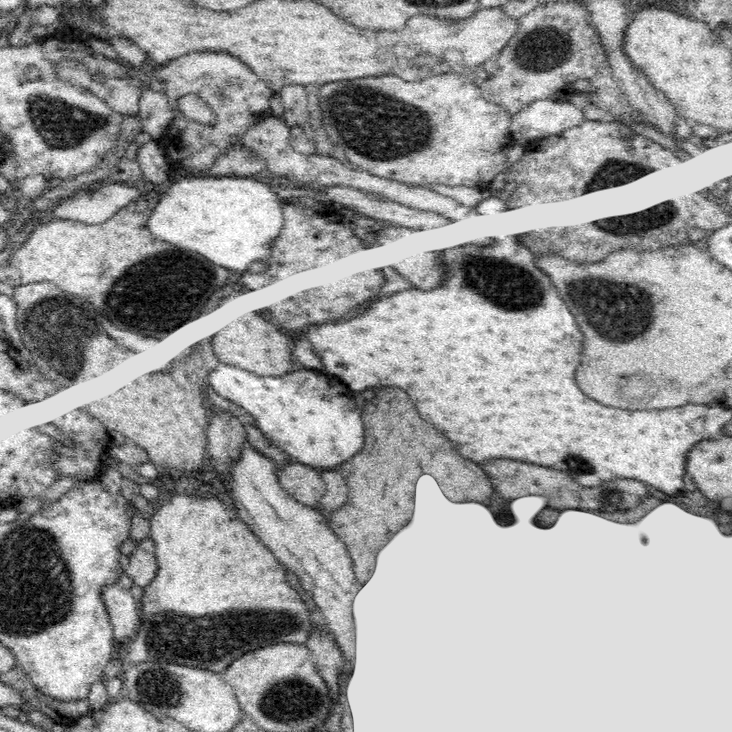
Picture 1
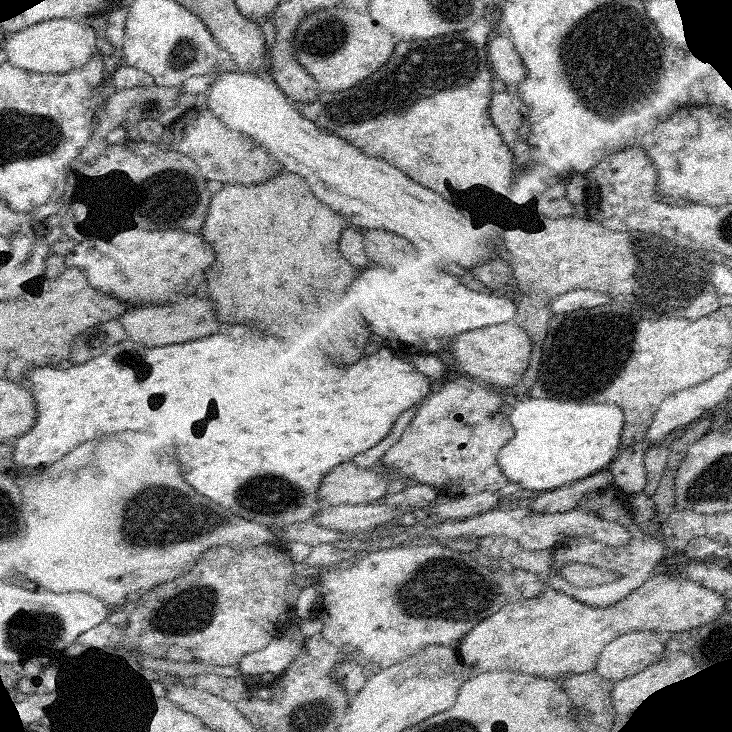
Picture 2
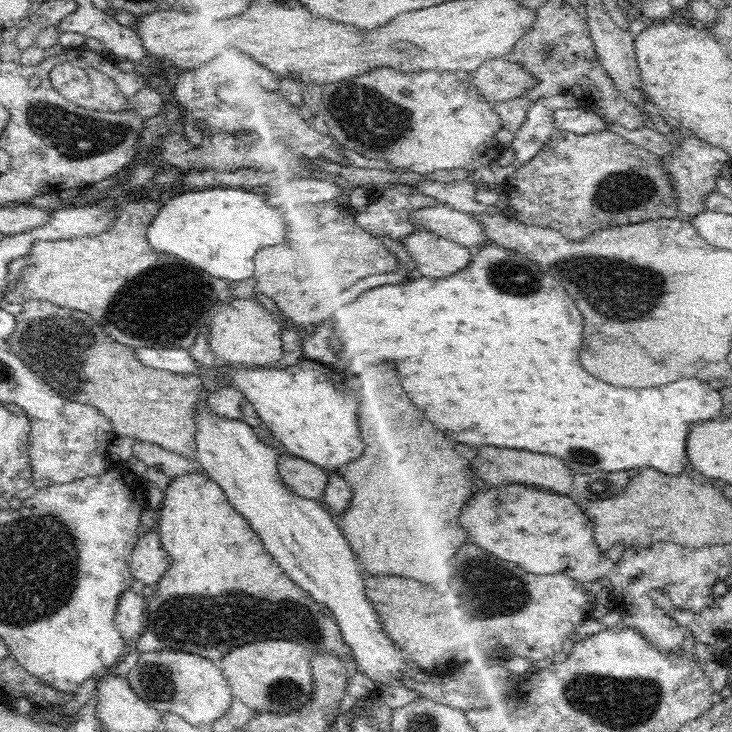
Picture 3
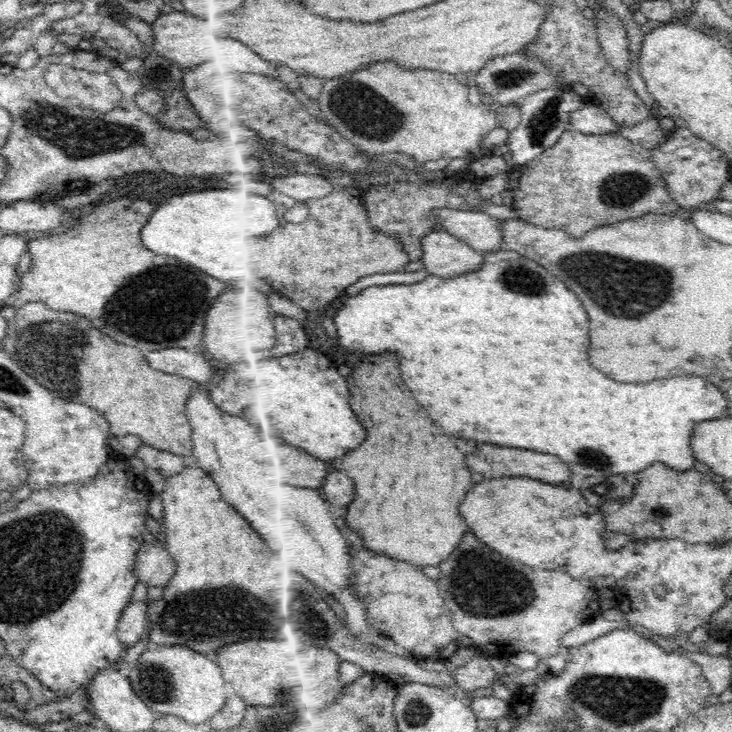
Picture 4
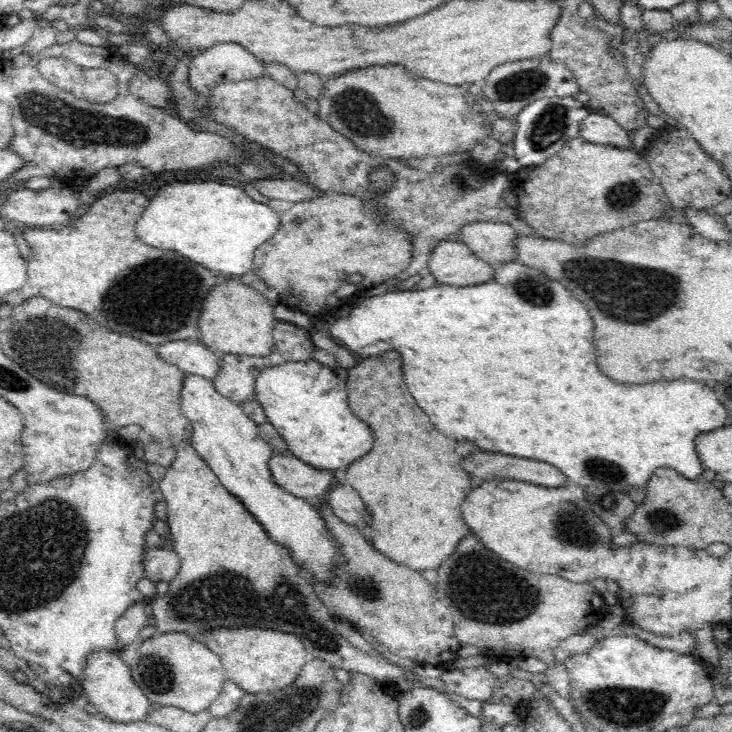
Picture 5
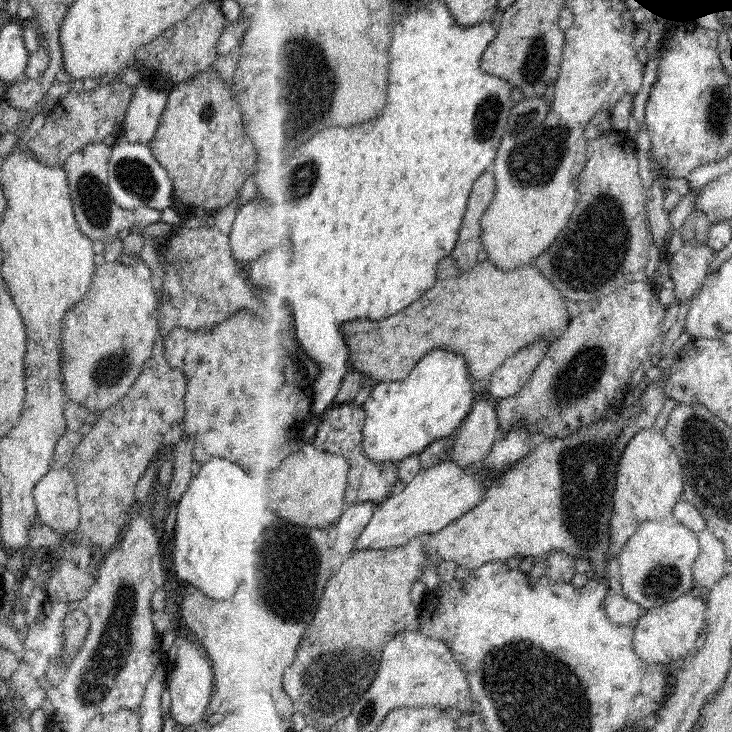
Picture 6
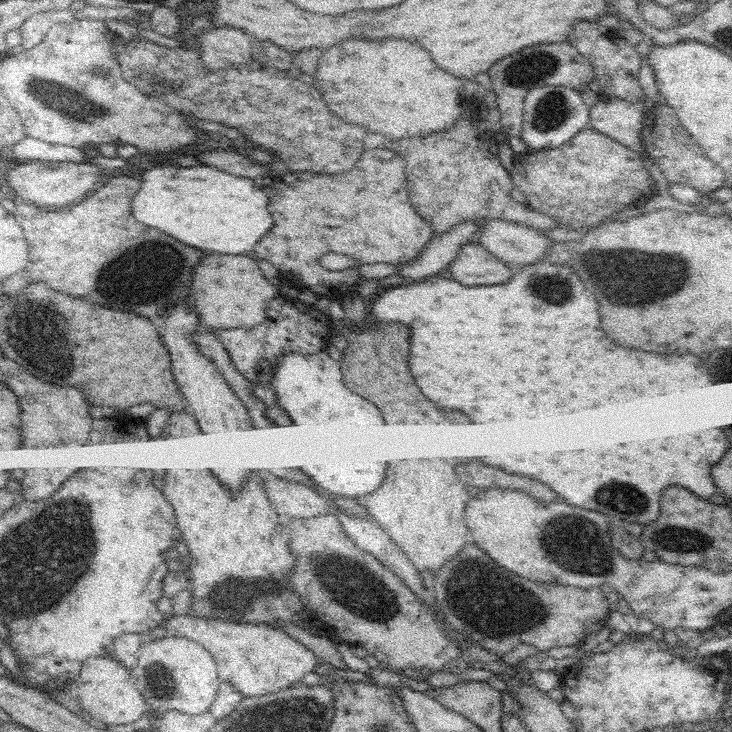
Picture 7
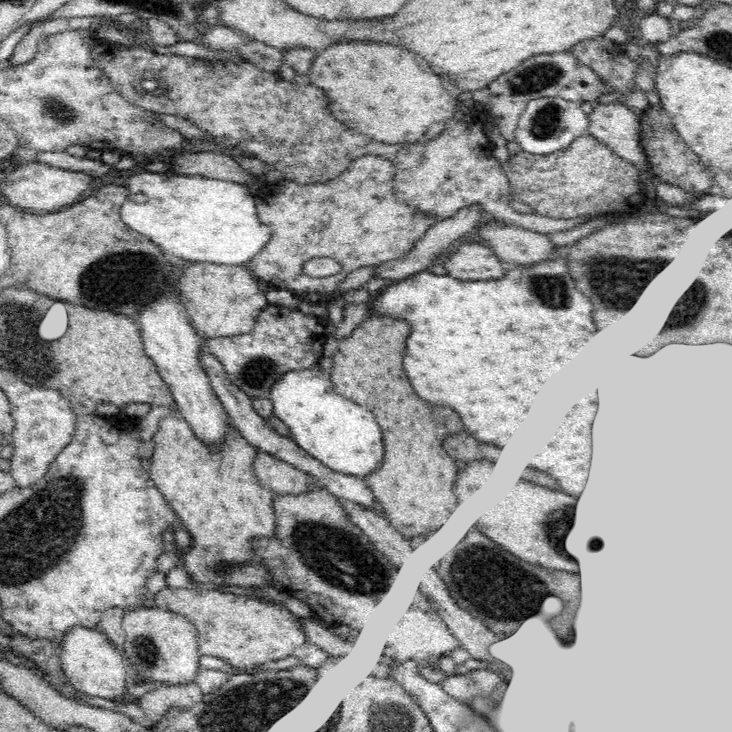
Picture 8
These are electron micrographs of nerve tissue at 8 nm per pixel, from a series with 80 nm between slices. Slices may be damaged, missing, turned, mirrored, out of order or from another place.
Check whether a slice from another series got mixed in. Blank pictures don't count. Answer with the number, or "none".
none

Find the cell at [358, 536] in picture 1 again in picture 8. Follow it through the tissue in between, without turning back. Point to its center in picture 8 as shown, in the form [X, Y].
[415, 486]

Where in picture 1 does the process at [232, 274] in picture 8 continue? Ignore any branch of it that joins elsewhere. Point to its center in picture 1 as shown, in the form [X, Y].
[245, 339]

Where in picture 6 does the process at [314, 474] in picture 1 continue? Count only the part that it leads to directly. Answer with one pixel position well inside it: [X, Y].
[475, 439]

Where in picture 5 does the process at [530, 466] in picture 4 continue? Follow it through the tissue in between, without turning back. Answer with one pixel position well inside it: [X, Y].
[487, 466]

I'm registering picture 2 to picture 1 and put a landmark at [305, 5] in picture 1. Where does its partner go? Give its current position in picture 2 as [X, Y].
[547, 671]

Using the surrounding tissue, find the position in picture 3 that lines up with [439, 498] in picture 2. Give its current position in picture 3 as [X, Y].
[347, 210]

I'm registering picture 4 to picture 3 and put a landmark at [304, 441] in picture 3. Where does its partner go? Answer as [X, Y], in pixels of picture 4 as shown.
[301, 429]

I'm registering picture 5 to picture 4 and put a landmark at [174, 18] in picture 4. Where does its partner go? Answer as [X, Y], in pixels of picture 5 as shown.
[173, 11]

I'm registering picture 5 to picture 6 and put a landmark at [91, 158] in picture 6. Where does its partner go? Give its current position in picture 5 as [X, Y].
[568, 81]

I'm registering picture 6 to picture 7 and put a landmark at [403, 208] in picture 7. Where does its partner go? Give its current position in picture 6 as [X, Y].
[220, 328]

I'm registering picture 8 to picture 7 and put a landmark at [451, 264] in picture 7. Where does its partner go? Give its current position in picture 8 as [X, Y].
[438, 258]

